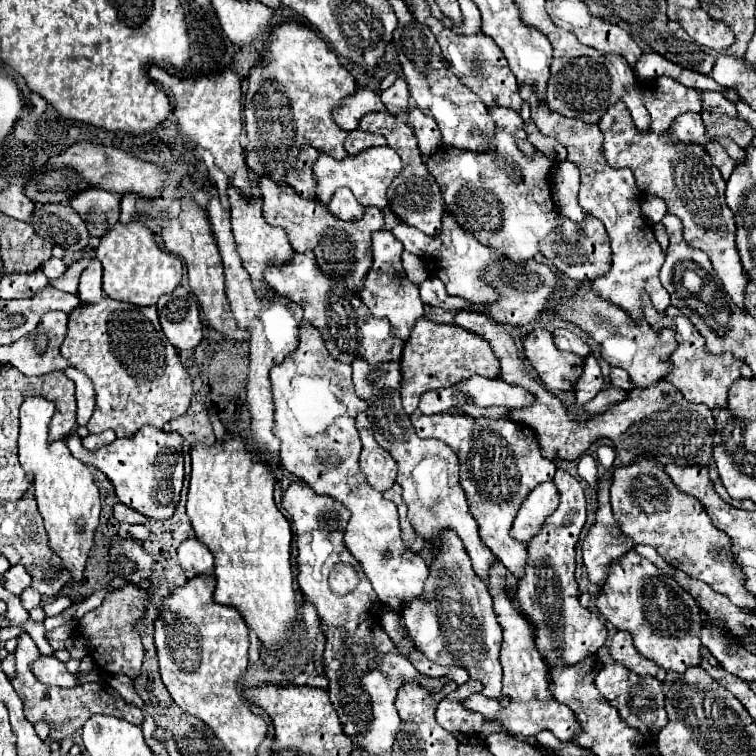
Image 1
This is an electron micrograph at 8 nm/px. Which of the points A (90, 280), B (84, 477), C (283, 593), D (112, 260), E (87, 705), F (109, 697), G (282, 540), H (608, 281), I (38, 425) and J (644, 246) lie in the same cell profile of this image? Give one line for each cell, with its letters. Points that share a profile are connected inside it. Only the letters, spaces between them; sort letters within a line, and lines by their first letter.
A
B I
C G
D
E F
H J

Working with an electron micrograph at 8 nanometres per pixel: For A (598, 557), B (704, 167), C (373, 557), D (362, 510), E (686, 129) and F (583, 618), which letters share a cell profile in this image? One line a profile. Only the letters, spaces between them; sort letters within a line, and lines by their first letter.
A
B
C D
E
F

